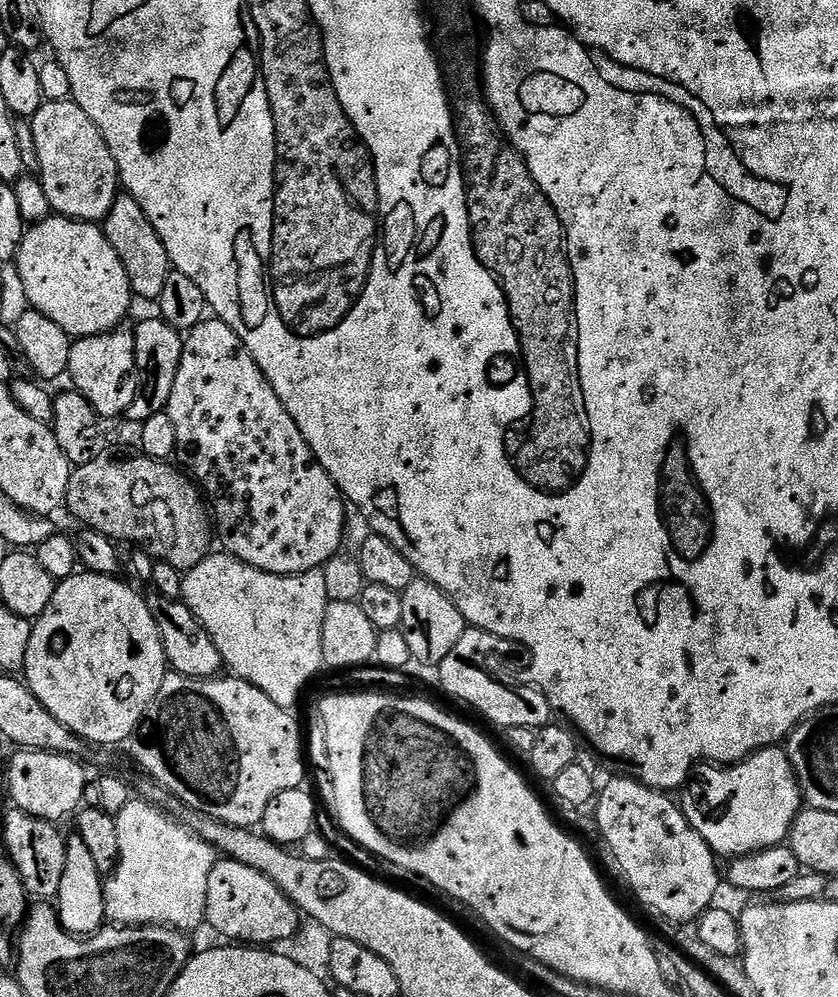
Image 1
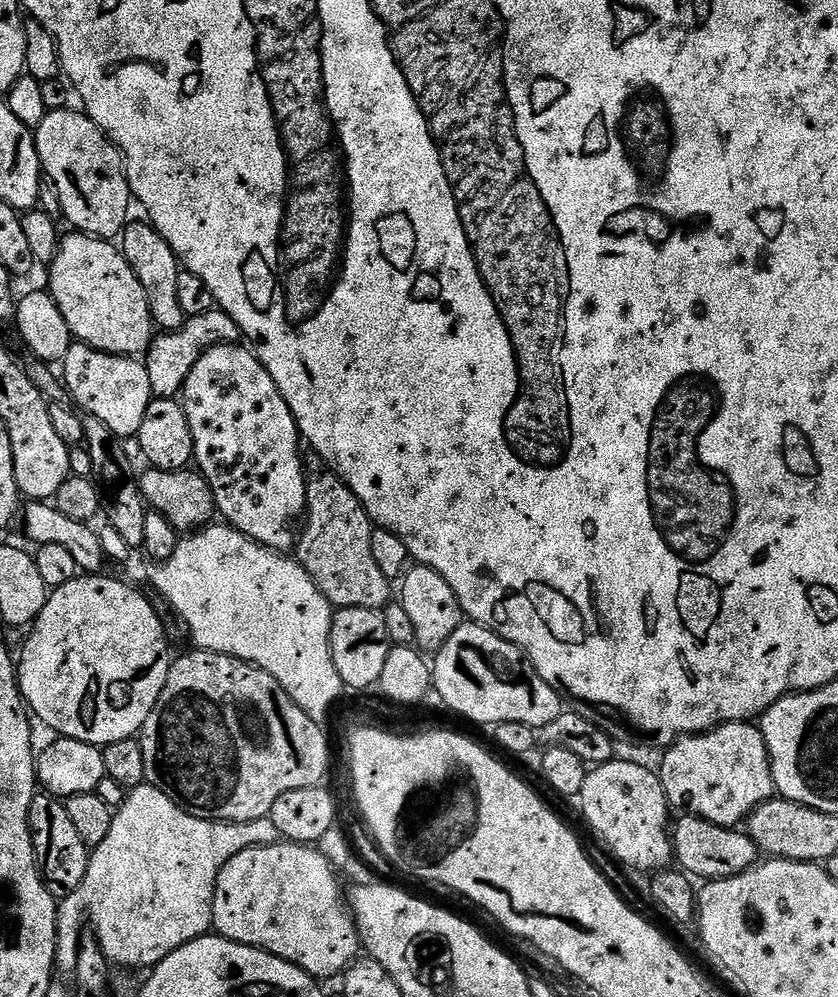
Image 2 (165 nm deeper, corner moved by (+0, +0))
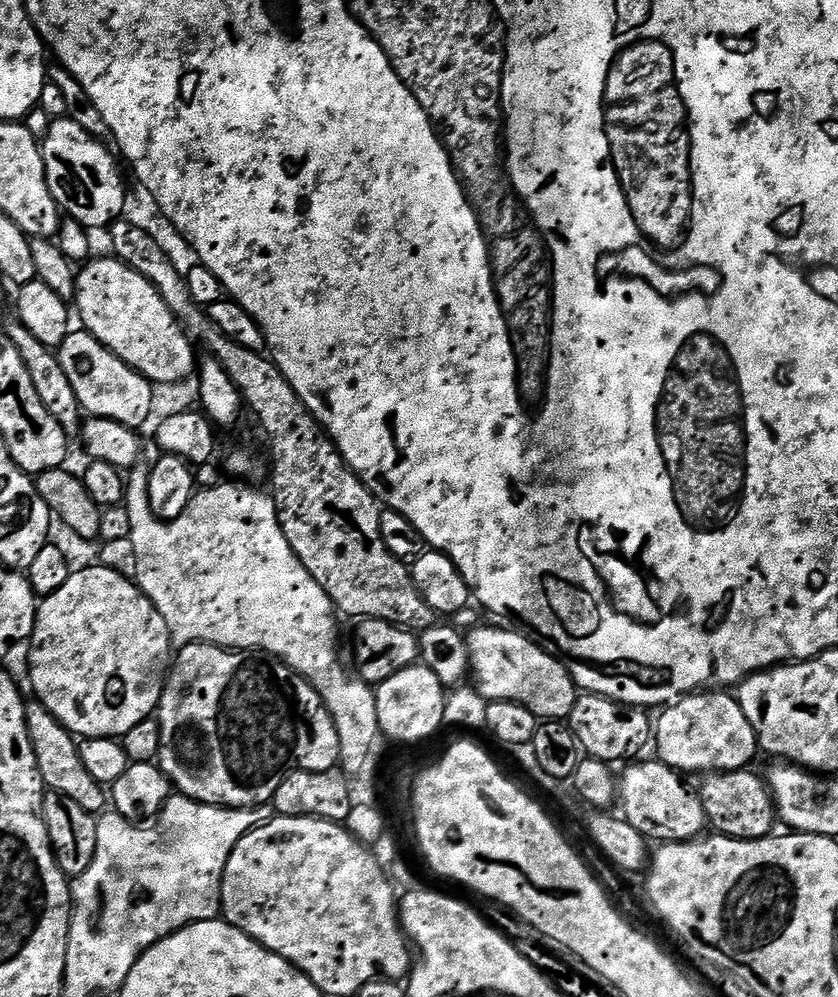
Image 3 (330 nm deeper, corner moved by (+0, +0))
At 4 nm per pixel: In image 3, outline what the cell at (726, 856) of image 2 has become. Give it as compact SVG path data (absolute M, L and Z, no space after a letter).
M658 758L651 759L629 763L632 765L625 770L624 777L619 777L618 800L624 819L650 842L680 843L699 839L708 826L699 795L684 785L685 777L675 768L666 766Z

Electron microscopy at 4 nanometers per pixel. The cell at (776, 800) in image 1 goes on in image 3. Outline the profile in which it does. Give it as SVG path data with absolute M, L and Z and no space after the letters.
M701 690L682 696L679 700L667 705L659 713L661 714L660 721L657 719L654 724L654 748L656 744L655 755L658 759L681 774L737 772L739 768L748 768L751 760L758 756L754 726L750 726L746 714L742 714L739 699L735 695L728 695L732 694L724 690Z

